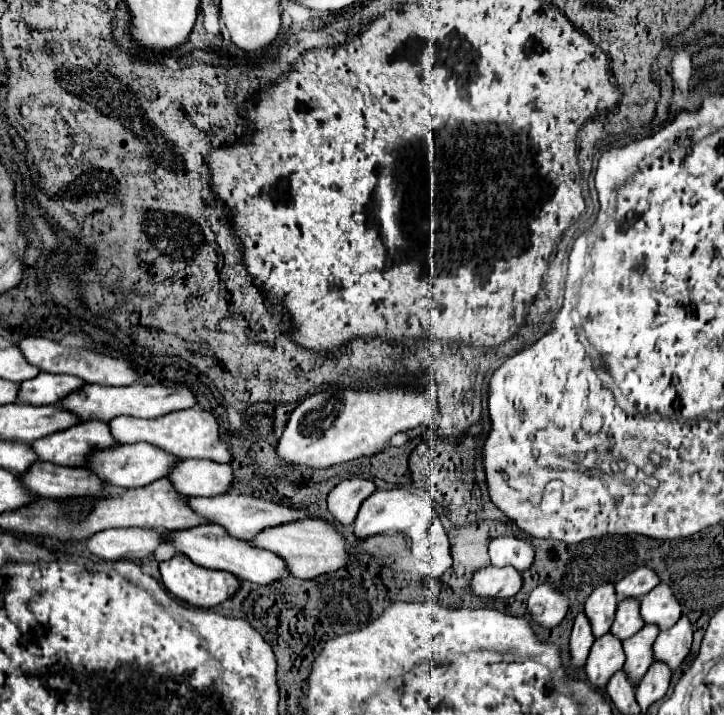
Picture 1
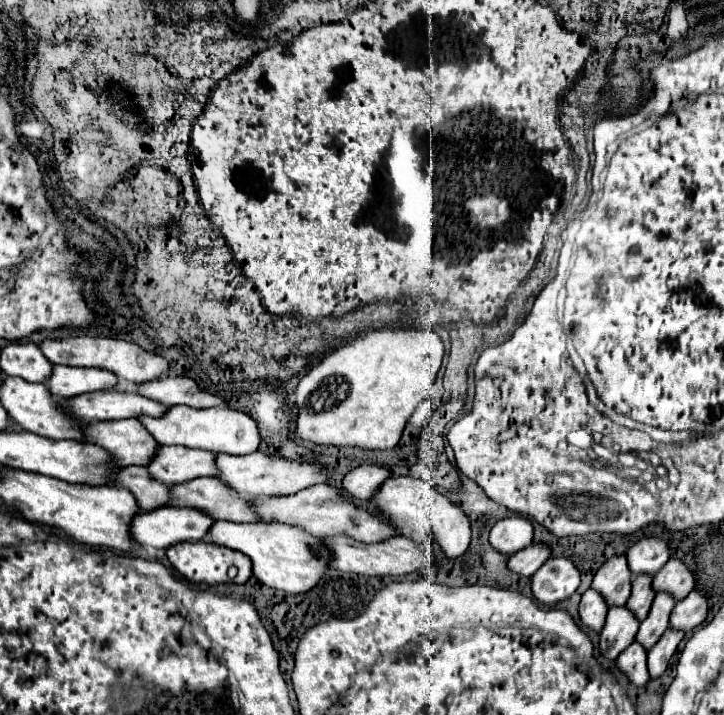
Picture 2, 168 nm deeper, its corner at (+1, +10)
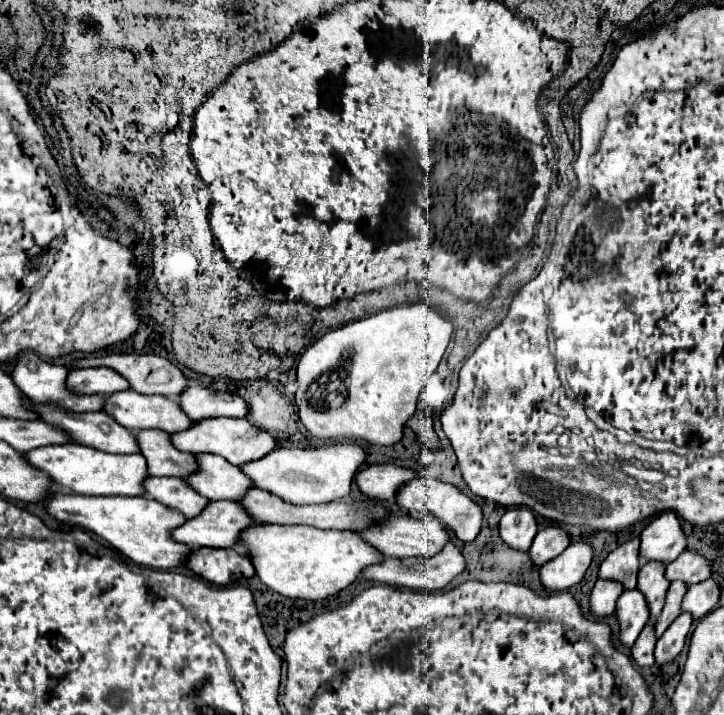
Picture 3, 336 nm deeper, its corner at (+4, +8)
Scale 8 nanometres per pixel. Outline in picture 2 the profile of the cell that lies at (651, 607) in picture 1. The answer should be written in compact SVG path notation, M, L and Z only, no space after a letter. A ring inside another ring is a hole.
M670 559L654 577L652 577L652 589L658 591L666 591L670 593L676 601L684 599L692 589L694 589L694 577L688 571L688 567L678 561L678 559Z

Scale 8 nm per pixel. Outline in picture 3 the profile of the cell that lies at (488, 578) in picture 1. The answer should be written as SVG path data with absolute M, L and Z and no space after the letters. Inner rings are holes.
M545 527L541 529L535 539L533 539L533 545L529 549L529 555L531 555L531 561L541 567L543 563L555 559L557 555L561 555L567 547L569 547L569 533L561 527Z

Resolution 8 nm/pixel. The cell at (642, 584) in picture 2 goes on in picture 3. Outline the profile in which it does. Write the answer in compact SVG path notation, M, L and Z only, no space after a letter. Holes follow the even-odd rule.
M645 563L639 571L639 583L637 589L647 597L651 617L659 617L659 611L663 609L667 587L671 581L663 575L665 565L663 563Z

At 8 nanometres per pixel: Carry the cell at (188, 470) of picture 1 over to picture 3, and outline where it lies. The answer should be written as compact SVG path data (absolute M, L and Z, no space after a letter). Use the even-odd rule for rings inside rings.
M337 443L317 449L285 449L279 447L259 461L243 465L243 471L255 487L275 493L289 503L309 505L309 503L331 503L351 495L351 483L357 469L365 463L365 451L355 443Z

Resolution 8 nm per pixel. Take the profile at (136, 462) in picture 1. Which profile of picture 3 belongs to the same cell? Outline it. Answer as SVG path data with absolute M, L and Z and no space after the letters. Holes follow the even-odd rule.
M197 455L197 463L199 471L185 481L209 501L241 501L243 495L253 489L251 479L247 479L241 467L227 463L227 459L219 455Z

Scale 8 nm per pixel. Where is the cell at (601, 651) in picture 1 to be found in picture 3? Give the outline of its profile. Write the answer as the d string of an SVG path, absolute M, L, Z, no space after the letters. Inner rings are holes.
M631 589L625 591L619 601L617 601L617 611L615 611L619 625L621 625L621 641L625 645L633 645L635 639L639 637L641 629L645 627L647 619L649 619L649 611L647 611L647 599L643 599L643 595L639 593L639 589Z

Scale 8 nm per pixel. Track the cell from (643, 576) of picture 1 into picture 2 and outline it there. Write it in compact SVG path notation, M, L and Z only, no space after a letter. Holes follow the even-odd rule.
M656 537L640 539L626 553L628 569L634 575L638 575L638 573L654 575L656 571L662 569L662 565L668 561L668 557L670 557L670 551L668 551L666 541L656 539Z

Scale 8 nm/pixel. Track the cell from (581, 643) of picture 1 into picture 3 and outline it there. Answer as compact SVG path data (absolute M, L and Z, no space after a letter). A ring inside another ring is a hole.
M599 579L593 587L591 593L591 613L597 617L607 617L615 611L615 603L619 599L619 595L625 591L625 587L621 583L609 581L609 579Z

